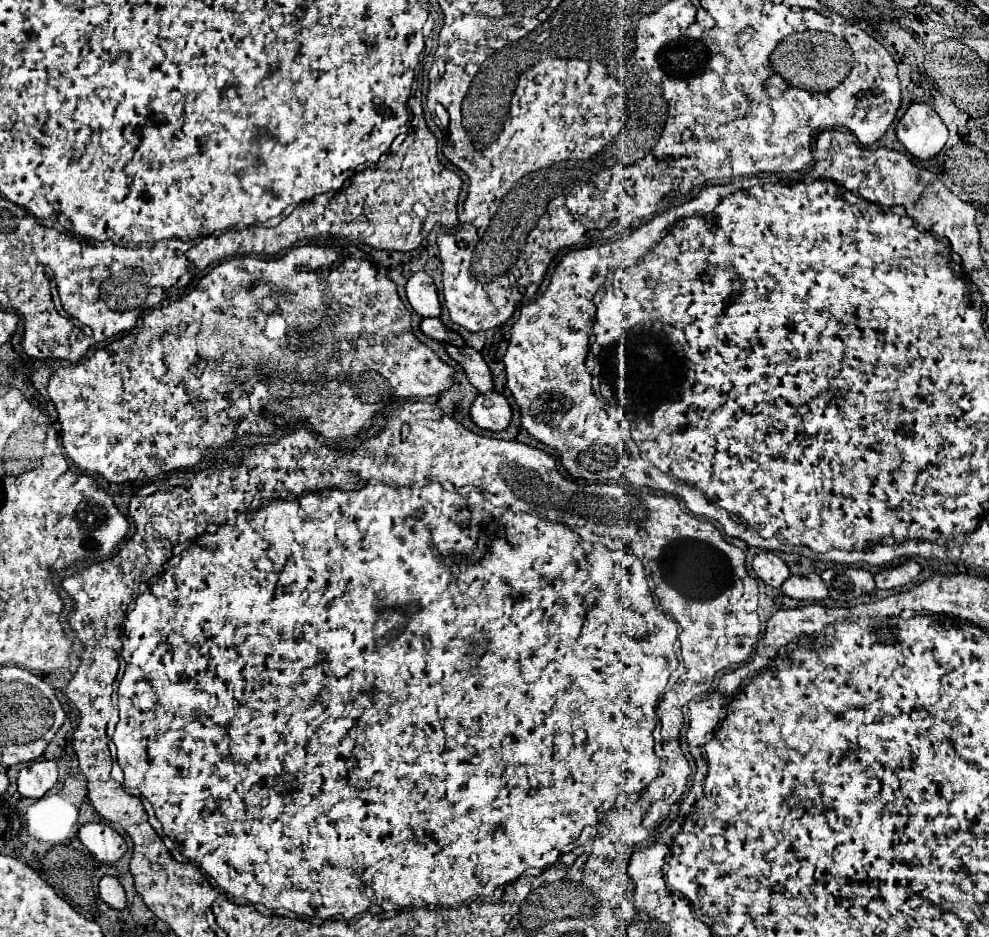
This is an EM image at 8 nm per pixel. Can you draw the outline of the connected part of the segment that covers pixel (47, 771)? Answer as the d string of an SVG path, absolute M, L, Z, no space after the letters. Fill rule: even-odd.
M37 761L23 767L17 777L19 793L23 797L41 799L57 783L57 765L53 761Z

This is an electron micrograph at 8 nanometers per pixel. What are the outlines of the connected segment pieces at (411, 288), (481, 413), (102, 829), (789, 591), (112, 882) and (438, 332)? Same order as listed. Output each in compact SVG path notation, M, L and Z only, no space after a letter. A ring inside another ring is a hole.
M417 271L405 285L407 301L421 317L439 317L441 305L435 293L435 283L425 271Z
M489 391L485 395L479 393L469 413L477 427L489 429L489 431L501 431L511 421L511 407L507 399L497 391Z
M103 823L81 825L79 841L103 863L115 863L127 851L123 837L113 827Z
M815 573L787 577L787 581L781 585L781 591L799 601L819 601L827 597L827 587Z
M103 875L99 881L99 897L113 909L123 909L127 899L125 899L125 889L113 875Z
M421 319L421 331L431 337L431 339L437 339L437 341L457 341L457 333L451 333L449 329L443 327L443 323L439 319Z

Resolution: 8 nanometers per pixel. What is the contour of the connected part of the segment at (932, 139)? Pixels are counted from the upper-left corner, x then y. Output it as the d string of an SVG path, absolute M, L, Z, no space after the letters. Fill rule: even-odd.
M913 103L897 123L897 139L915 159L933 159L947 143L947 127L927 103Z

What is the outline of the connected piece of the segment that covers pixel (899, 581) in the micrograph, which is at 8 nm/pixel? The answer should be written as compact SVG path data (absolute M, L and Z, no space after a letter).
M909 559L903 565L897 565L897 567L891 567L891 569L883 569L879 573L875 573L875 585L877 585L877 589L903 587L913 577L917 577L919 571L921 571L921 565L917 561L913 561L913 559Z

